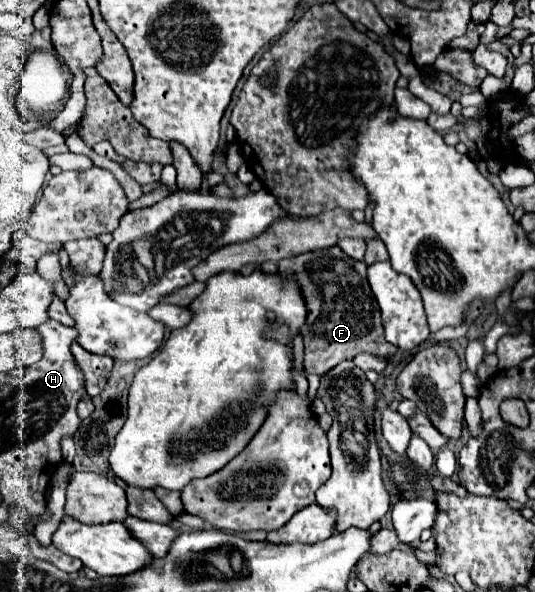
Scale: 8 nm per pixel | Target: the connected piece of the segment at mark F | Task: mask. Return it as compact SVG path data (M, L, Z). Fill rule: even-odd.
M338 246L306 252L294 258L284 258L278 262L280 274L296 274L296 280L304 292L308 306L308 320L302 328L304 338L304 368L308 374L324 374L342 360L350 360L360 352L370 352L378 356L394 356L394 348L384 338L382 316L378 304L368 286L366 264L346 256Z

